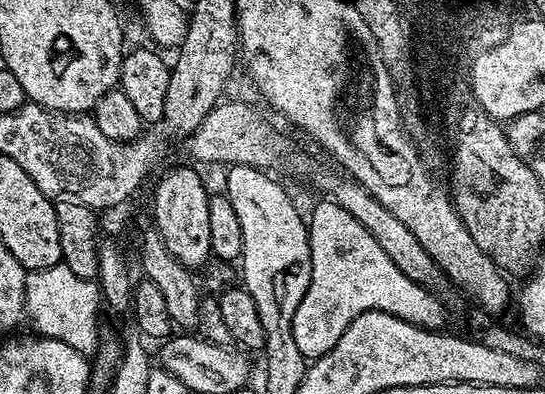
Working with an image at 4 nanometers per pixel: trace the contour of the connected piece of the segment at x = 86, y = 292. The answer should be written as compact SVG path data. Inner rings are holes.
M63 262L53 268L29 271L24 278L24 311L26 320L33 324L41 336L48 336L58 342L66 342L74 350L85 354L95 353L96 314L102 309L100 286L96 280L78 278Z

